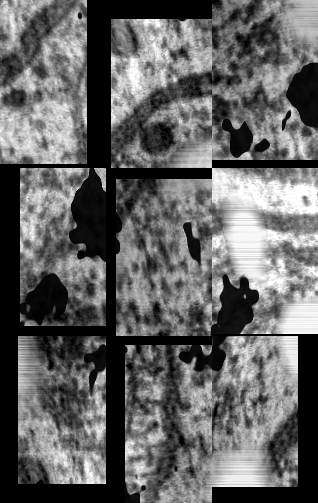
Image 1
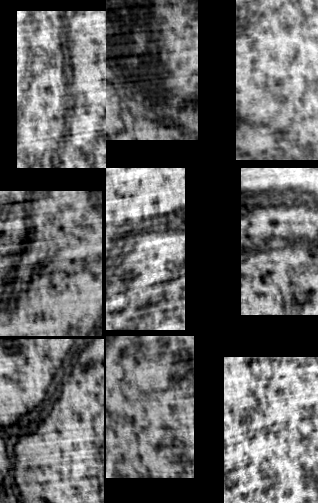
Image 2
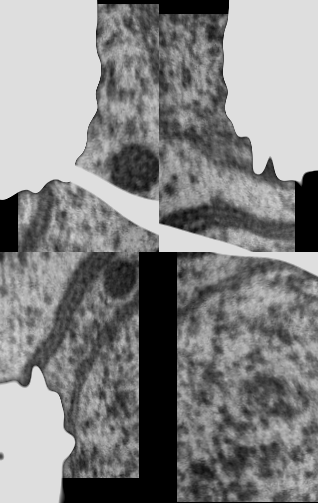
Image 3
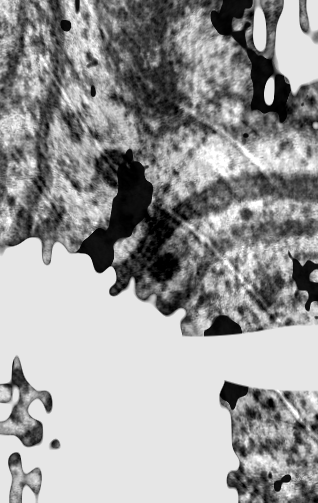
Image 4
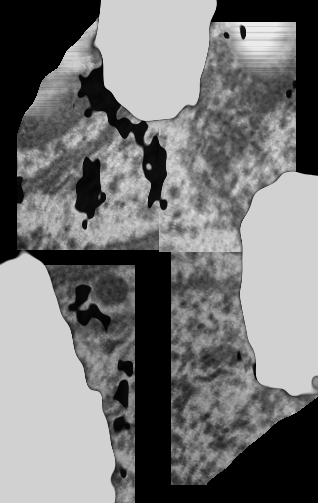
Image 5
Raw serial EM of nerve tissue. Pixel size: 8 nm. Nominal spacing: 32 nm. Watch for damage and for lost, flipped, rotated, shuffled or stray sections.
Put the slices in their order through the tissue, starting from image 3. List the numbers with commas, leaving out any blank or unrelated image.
3, 1, 5, 4, 2

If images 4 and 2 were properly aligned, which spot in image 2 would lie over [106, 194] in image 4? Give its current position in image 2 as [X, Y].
[94, 226]

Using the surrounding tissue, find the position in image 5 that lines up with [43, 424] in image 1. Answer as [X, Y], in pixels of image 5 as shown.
[183, 140]

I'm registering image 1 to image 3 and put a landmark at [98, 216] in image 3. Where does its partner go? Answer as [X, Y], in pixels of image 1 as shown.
[271, 342]

